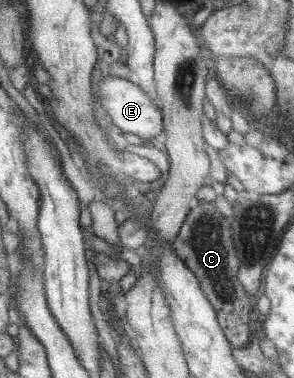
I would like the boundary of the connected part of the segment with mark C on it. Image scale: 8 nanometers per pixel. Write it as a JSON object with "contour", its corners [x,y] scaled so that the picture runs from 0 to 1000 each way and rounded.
{"contour":[[[673,532],[667,548],[650,550],[609,603],[599,630],[585,638],[585,667],[660,722],[680,754],[694,783],[711,794],[745,865],[759,873],[772,902],[786,918],[840,915],[854,902],[854,860],[840,857],[854,828],[844,780],[833,775],[827,757],[816,754],[806,720],[813,688],[803,683],[799,656],[789,640],[789,611],[782,608],[786,577],[755,571],[724,532]]]}

